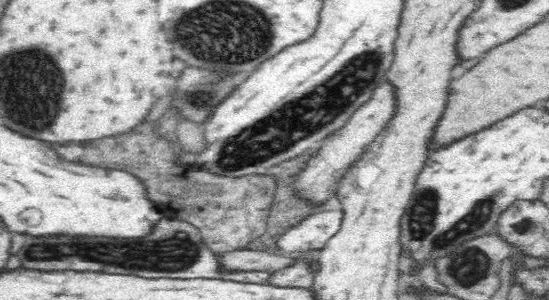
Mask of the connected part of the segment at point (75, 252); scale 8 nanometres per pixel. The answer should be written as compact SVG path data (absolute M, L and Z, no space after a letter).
M163 218L155 225L153 235L135 241L115 241L105 237L27 237L23 249L17 253L21 265L27 269L51 271L51 269L73 269L73 271L103 271L123 273L137 277L167 277L171 279L211 278L268 284L273 273L269 271L220 271L217 255L207 247L196 229L183 221Z

